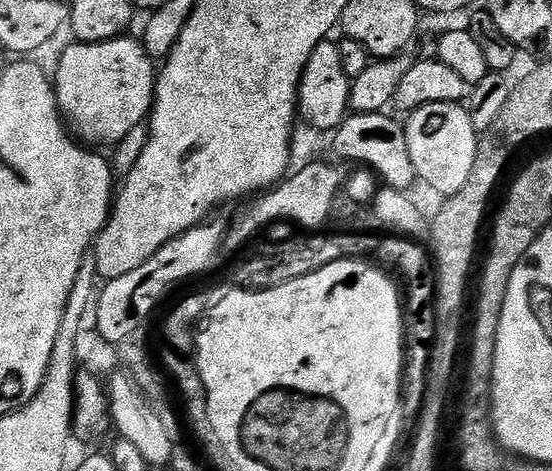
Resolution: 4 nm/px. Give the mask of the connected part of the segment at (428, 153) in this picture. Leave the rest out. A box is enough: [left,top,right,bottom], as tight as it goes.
[405,103,481,198]

